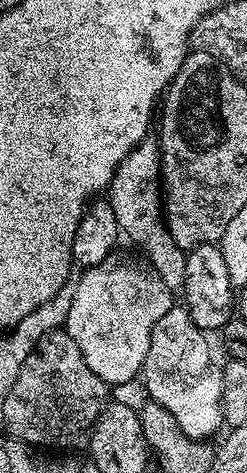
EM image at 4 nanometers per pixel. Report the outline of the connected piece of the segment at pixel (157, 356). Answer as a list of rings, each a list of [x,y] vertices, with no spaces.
[[[173,306],[169,314],[165,314],[153,326],[153,334],[149,342],[149,354],[145,354],[141,379],[147,388],[147,395],[177,422],[179,429],[191,440],[206,441],[219,427],[224,427],[223,419],[223,373],[215,368],[215,360],[211,357],[211,348],[207,345],[208,337],[202,328],[193,322],[190,311],[183,306]]]

